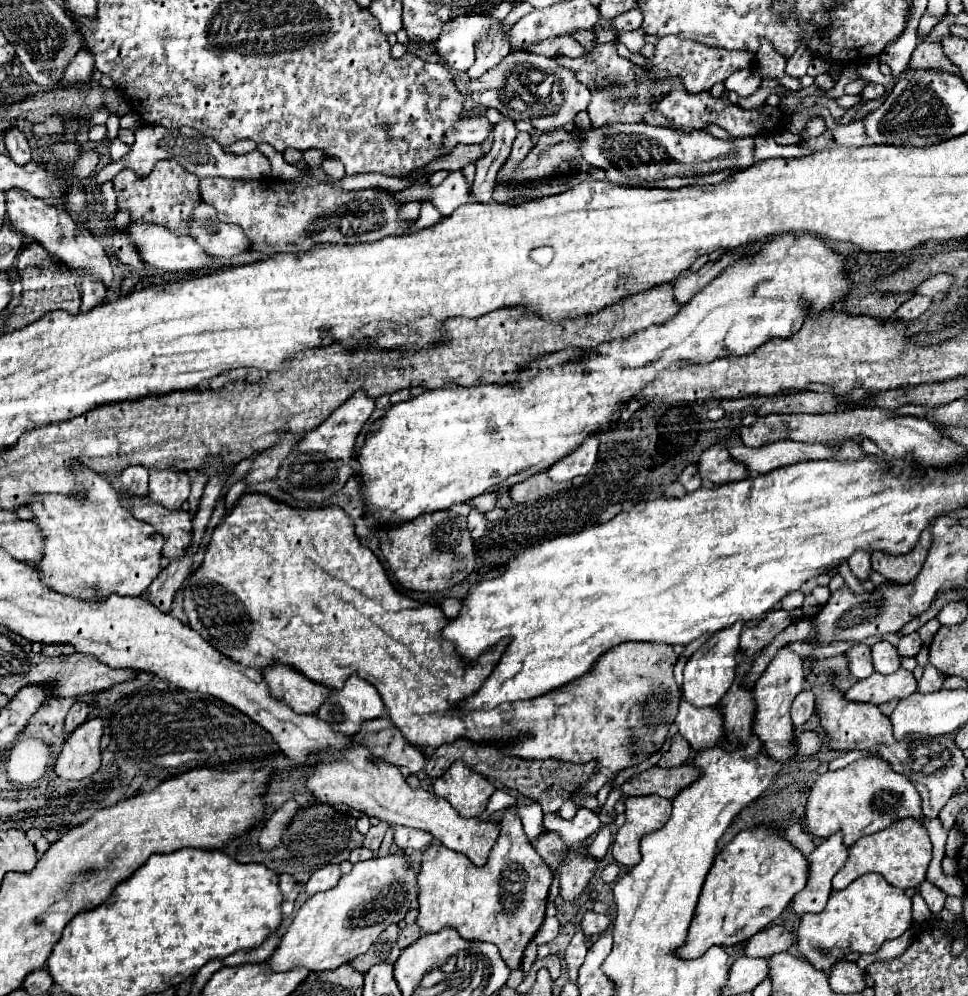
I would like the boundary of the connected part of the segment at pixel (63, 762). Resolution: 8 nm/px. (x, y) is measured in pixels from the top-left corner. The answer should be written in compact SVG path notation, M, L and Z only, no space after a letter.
M101 718L83 722L71 734L65 736L61 754L55 762L55 774L65 780L83 780L99 770L101 752L99 742L103 736Z

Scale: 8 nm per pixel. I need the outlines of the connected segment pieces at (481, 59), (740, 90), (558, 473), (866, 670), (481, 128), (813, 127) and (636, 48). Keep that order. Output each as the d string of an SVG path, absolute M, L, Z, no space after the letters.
M489 34L483 38L477 46L477 60L475 64L467 70L471 78L479 78L487 70L495 68L507 54L511 52L511 46L507 46L507 38L503 34Z
M749 68L749 70L739 70L733 72L727 80L725 80L725 88L727 90L735 90L739 96L749 96L753 94L761 84L761 78Z
M589 434L589 438L585 438L585 442L581 442L581 446L577 446L571 454L567 454L565 458L561 458L559 462L555 462L549 468L549 478L555 482L565 482L571 480L579 474L587 474L593 464L597 462L597 446L599 440L595 434Z
M857 642L857 644L853 644L843 656L847 658L849 672L851 672L855 678L867 678L867 676L873 674L871 652L869 652L869 646L867 646L867 644Z
M461 120L455 128L447 132L445 154L453 150L455 144L481 144L487 138L491 124L487 120Z
M815 116L811 118L807 124L805 124L805 130L803 130L803 136L819 136L825 132L825 118L823 116Z
M637 28L637 30L631 30L631 32L619 32L619 42L623 42L629 48L629 52L641 54L643 46L647 44L645 42L645 30Z

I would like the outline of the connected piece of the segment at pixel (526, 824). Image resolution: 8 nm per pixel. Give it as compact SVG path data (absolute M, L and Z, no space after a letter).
M537 802L529 804L529 806L519 806L517 808L521 822L523 822L523 830L529 842L533 842L539 834L543 834L543 810L537 806Z

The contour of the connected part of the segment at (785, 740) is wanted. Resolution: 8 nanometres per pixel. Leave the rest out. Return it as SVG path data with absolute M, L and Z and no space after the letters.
M791 646L779 648L775 658L769 662L767 670L761 674L761 678L755 682L753 694L755 694L755 724L757 724L757 734L765 742L767 752L773 758L789 758L791 756L791 738L793 738L793 724L791 724L791 702L793 698L803 690L805 684L805 670L803 670L803 658L797 656Z

